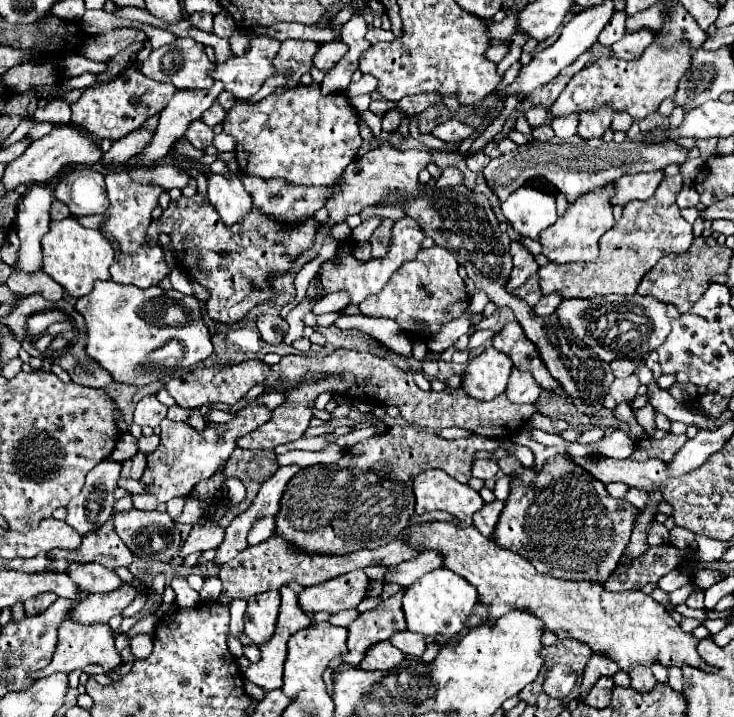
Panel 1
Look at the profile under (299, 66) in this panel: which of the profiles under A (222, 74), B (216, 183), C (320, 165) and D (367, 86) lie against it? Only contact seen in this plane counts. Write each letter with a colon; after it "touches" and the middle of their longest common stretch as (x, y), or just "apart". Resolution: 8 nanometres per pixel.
A: touches (269, 76)
B: apart
C: touches (260, 99)
D: apart

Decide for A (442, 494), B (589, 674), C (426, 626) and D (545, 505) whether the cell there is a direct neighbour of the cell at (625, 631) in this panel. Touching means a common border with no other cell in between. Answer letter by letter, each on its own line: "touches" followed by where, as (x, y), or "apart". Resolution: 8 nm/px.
A: touches (463, 524)
B: touches (609, 659)
C: touches (465, 579)
D: touches (540, 571)

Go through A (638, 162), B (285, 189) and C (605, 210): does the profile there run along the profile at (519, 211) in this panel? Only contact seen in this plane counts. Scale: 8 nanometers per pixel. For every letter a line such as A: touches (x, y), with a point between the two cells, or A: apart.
A: touches (513, 191)
B: apart
C: touches (546, 227)

